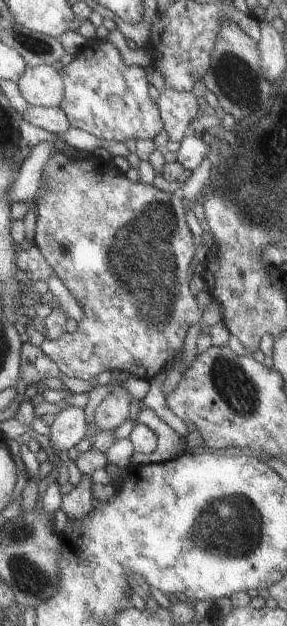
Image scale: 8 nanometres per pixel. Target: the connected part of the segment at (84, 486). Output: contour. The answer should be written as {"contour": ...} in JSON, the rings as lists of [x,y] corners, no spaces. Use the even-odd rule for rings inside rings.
{"contour":[[[80,475],[79,482],[75,488],[66,494],[59,492],[57,504],[61,511],[71,519],[85,519],[85,515],[91,511],[92,495],[89,489],[91,485],[90,475]]]}

